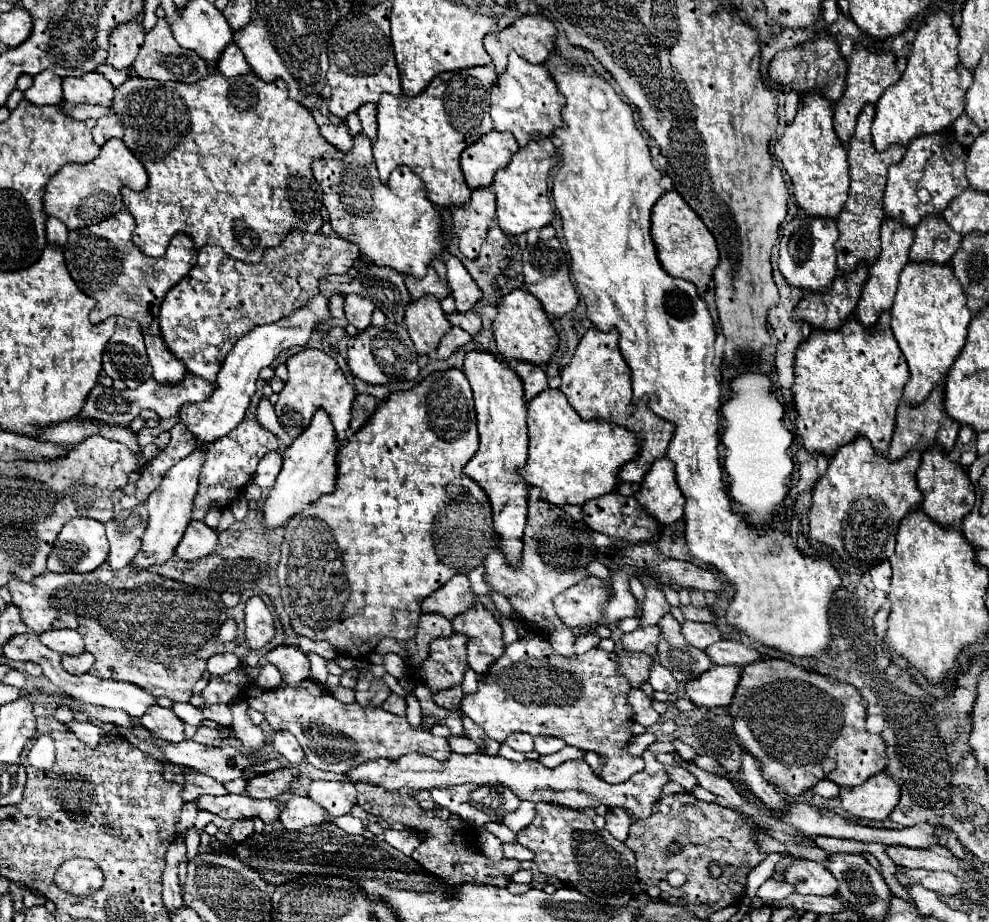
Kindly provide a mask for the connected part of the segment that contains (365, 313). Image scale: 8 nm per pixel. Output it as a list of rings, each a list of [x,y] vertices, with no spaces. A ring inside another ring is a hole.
[[[347,294],[345,296],[345,316],[349,324],[353,324],[359,332],[367,330],[371,324],[371,314],[373,314],[373,304],[369,300],[363,300],[357,294]]]

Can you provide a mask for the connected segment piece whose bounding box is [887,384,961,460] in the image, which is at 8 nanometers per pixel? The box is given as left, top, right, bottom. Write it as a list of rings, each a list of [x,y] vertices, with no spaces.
[[[937,384],[931,394],[927,396],[927,400],[923,400],[917,406],[909,406],[909,404],[901,404],[897,408],[897,424],[895,424],[895,434],[891,440],[891,446],[887,450],[887,458],[889,460],[899,460],[901,456],[905,456],[909,450],[927,450],[929,446],[933,446],[935,442],[941,444],[945,450],[953,450],[953,444],[957,440],[959,428],[961,424],[951,420],[951,416],[947,416],[945,406],[943,406],[943,398],[945,398],[945,388],[943,384]]]

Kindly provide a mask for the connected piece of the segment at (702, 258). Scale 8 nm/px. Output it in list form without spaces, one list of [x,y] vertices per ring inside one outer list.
[[[671,190],[665,192],[651,212],[651,238],[657,248],[657,258],[663,270],[675,278],[683,278],[695,284],[699,296],[707,290],[709,280],[713,278],[713,268],[719,264],[719,250],[713,234],[701,222],[701,218],[681,200],[681,196]]]

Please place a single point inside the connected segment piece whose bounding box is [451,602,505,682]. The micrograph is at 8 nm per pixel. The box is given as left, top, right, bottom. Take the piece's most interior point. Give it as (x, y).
(485, 645)

